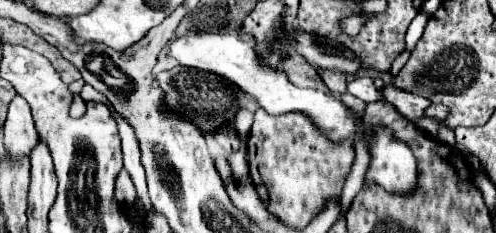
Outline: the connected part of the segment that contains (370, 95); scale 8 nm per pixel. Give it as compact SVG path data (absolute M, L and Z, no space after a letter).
M360 76L360 78L356 78L356 80L352 80L352 82L348 84L348 92L350 92L350 94L354 94L356 98L360 98L360 100L364 100L366 104L370 104L370 102L378 102L378 100L382 100L382 96L380 96L380 92L376 90L376 86L374 86L374 82L370 82L370 80L368 80L368 76Z

